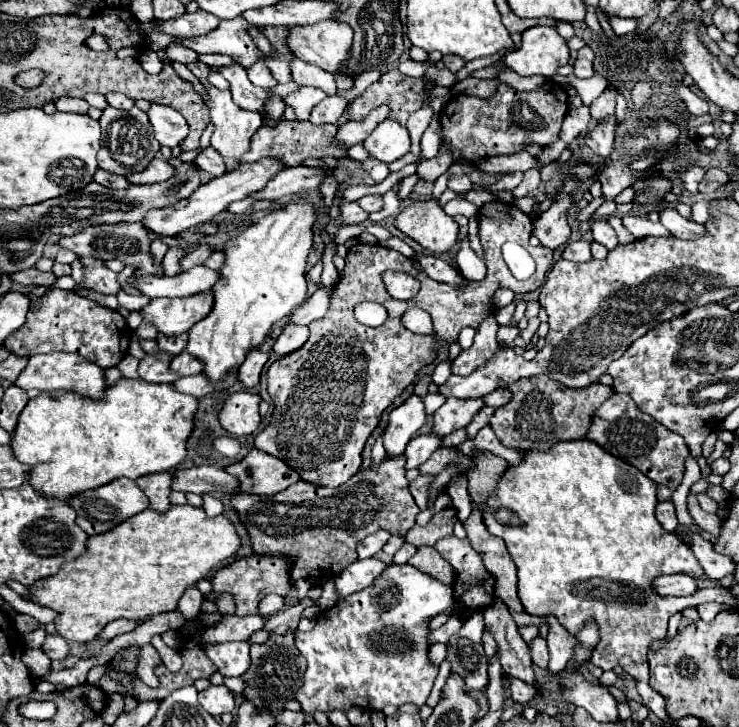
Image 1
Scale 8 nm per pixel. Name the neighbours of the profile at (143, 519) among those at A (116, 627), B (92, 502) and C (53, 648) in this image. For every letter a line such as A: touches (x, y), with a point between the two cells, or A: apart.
A: touches (118, 619)
B: touches (119, 524)
C: touches (61, 636)

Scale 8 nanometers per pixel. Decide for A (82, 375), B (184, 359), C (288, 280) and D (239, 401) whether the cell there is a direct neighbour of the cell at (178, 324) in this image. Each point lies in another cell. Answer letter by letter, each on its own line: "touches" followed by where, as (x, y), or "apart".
A: apart
B: apart
C: touches (207, 314)
D: apart

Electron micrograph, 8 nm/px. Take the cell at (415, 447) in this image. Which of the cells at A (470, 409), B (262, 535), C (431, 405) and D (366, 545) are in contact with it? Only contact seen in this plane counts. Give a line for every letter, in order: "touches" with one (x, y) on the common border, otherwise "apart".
A: touches (437, 433)
B: touches (405, 461)
C: apart
D: apart

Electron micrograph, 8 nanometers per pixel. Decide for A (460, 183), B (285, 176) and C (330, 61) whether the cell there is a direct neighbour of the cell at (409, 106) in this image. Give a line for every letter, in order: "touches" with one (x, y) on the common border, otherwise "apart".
A: apart
B: apart
C: apart

